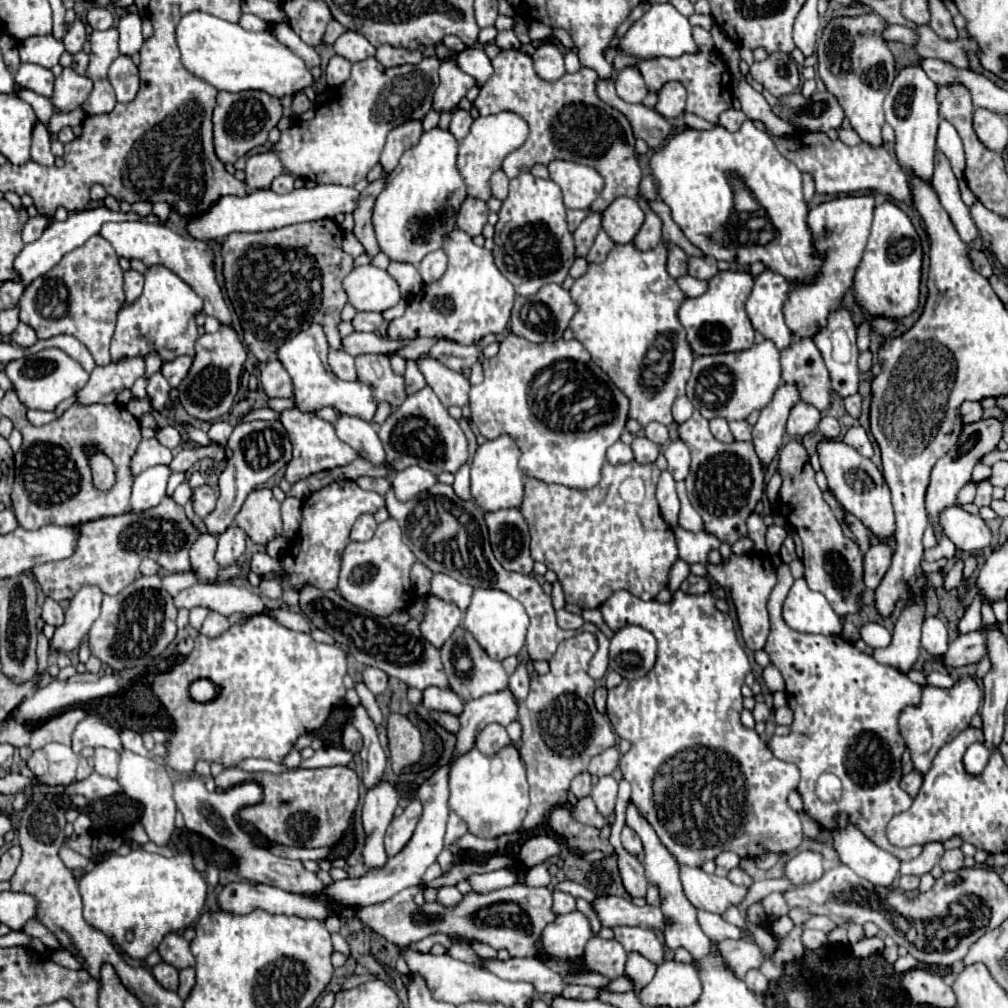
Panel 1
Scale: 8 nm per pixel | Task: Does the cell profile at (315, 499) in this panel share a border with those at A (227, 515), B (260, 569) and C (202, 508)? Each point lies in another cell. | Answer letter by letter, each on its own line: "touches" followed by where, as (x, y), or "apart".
A: apart
B: touches (284, 569)
C: apart

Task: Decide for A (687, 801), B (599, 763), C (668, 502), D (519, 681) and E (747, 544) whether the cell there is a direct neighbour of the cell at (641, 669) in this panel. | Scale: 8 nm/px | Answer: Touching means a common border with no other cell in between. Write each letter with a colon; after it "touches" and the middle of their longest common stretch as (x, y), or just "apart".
A: touches (656, 653)
B: apart
C: apart
D: apart
E: apart

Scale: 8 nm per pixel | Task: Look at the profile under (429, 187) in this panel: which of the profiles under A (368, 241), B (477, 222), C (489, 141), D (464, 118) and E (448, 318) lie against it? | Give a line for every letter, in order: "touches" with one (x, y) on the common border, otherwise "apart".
A: touches (372, 214)
B: touches (458, 212)
C: touches (459, 171)
D: touches (453, 134)
E: touches (447, 234)

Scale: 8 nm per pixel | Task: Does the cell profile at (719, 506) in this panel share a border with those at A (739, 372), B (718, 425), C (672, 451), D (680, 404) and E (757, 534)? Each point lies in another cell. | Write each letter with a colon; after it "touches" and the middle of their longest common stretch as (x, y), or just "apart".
A: touches (701, 414)
B: touches (715, 437)
C: touches (689, 452)
D: touches (686, 420)
E: touches (746, 523)

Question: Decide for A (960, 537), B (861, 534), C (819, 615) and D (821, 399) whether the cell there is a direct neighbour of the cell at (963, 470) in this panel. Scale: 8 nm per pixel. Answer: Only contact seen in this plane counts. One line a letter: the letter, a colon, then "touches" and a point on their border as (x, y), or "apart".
A: touches (940, 520)
B: apart
C: apart
D: apart

